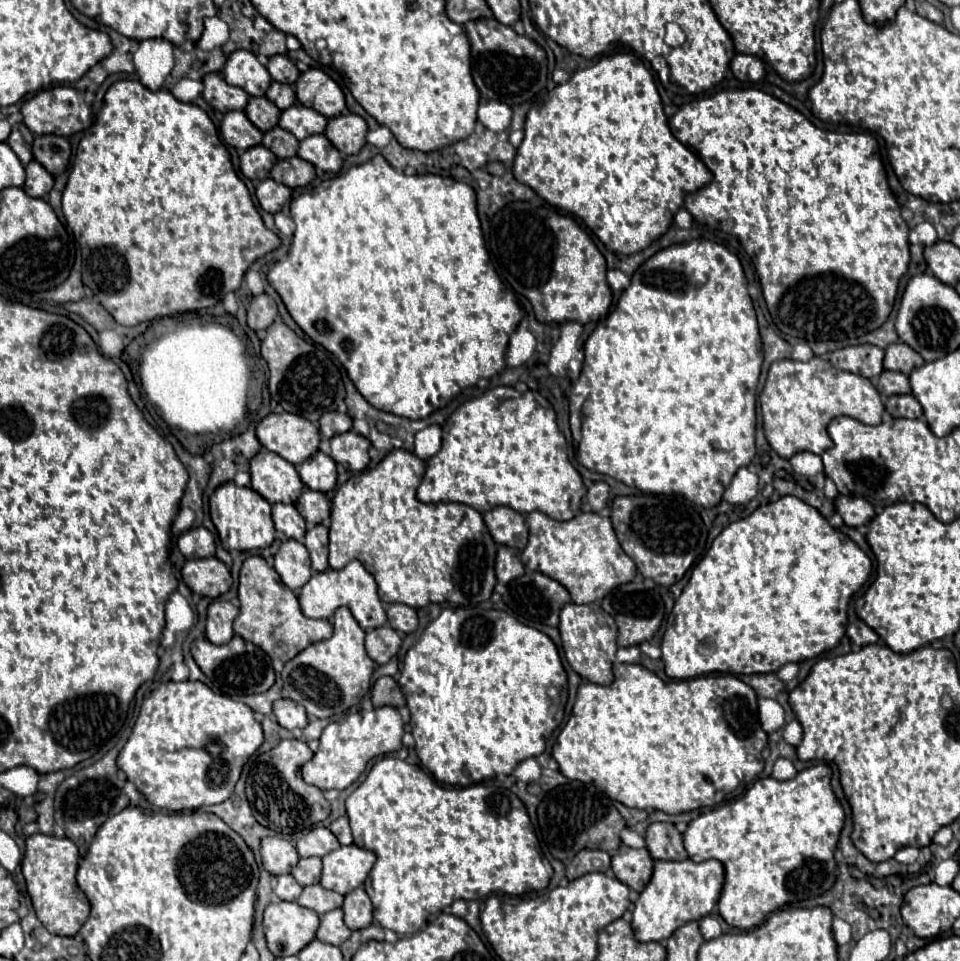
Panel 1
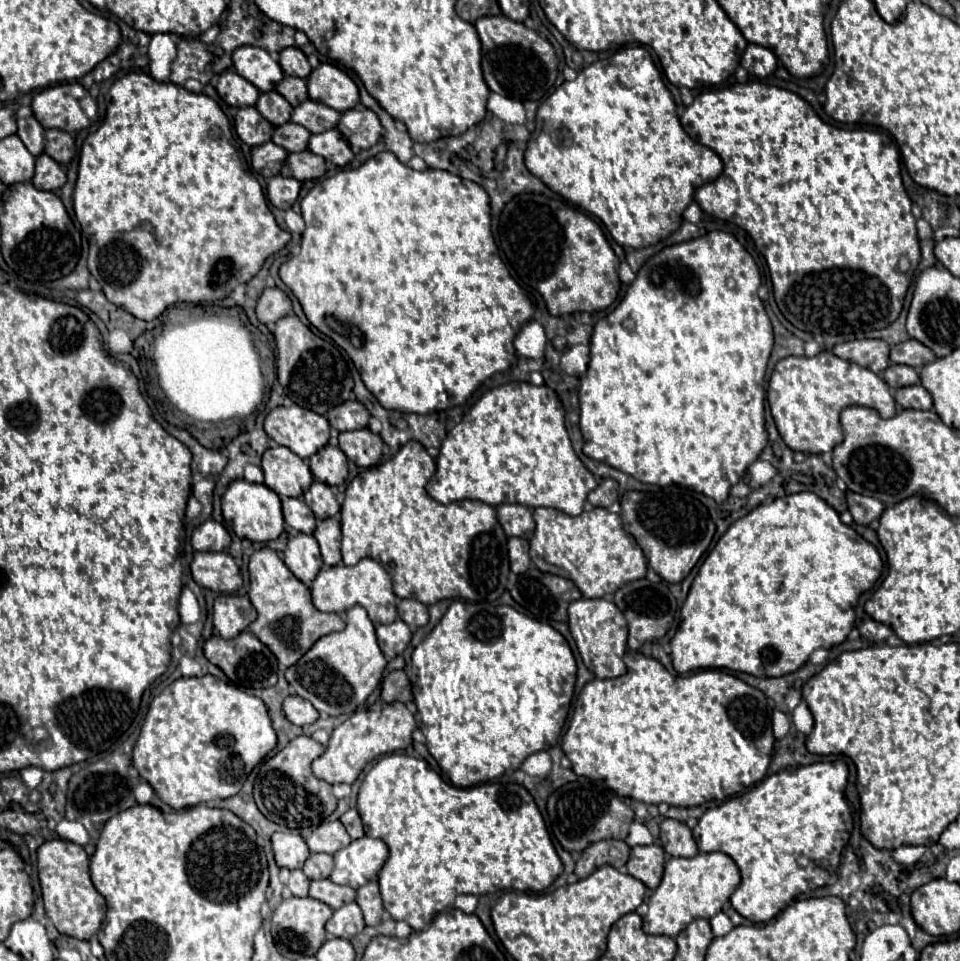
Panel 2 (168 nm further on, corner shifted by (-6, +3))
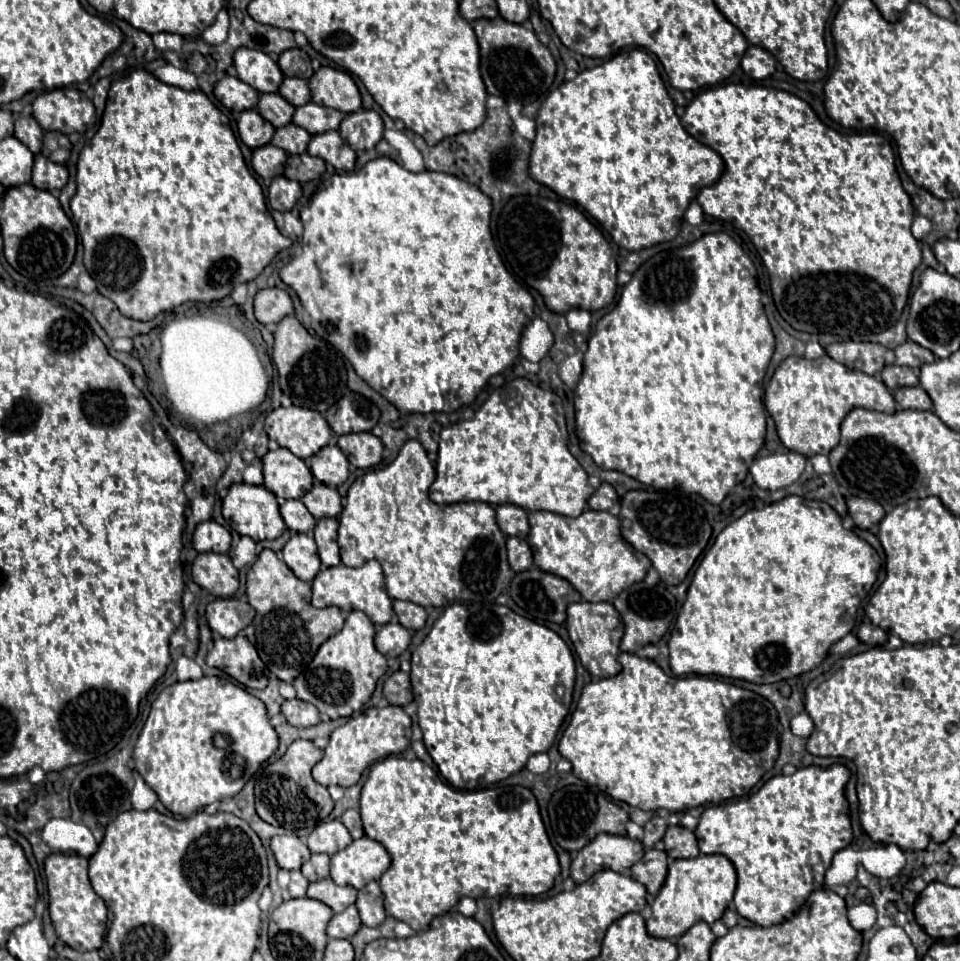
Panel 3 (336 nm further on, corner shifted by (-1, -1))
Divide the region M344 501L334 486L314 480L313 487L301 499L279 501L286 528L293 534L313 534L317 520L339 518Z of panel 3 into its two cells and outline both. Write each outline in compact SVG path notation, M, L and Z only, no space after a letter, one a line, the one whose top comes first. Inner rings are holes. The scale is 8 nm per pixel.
M314 480L313 487L301 498L306 509L316 520L323 518L339 518L344 501L334 486L328 486Z
M301 499L279 501L279 511L286 528L293 534L313 534L316 518L306 509Z

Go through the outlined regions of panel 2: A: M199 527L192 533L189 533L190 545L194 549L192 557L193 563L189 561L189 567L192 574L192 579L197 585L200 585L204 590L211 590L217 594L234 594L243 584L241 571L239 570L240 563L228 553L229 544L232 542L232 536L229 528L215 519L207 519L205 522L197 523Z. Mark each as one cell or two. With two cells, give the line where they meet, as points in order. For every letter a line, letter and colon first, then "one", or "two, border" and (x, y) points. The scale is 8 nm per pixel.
A: two, border (226, 550), (210, 550), (194, 552)

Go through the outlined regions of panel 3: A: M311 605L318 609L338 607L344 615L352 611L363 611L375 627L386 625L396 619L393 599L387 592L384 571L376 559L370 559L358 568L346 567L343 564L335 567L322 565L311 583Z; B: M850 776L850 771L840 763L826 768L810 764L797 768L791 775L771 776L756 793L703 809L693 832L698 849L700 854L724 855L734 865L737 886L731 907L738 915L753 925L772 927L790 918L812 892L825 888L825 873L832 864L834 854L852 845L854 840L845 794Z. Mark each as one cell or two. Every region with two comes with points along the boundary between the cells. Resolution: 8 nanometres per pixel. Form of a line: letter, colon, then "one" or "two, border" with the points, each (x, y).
A: one
B: one

